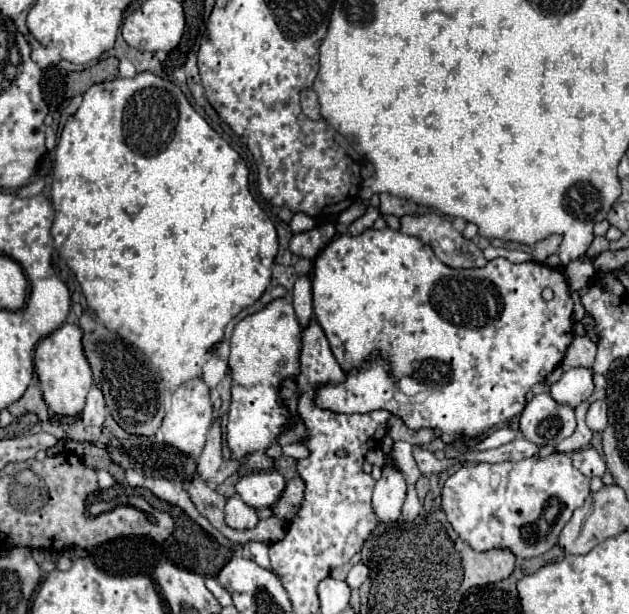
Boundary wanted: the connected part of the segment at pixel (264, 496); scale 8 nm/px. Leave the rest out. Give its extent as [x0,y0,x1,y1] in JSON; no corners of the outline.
[236,469,284,507]

